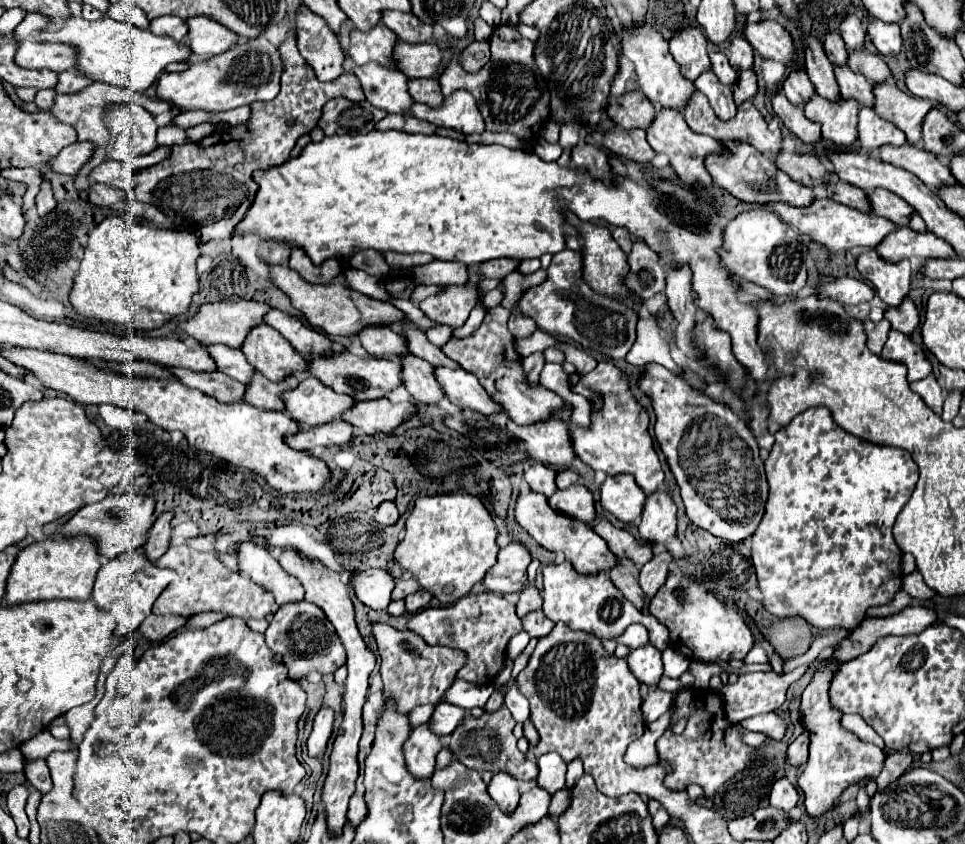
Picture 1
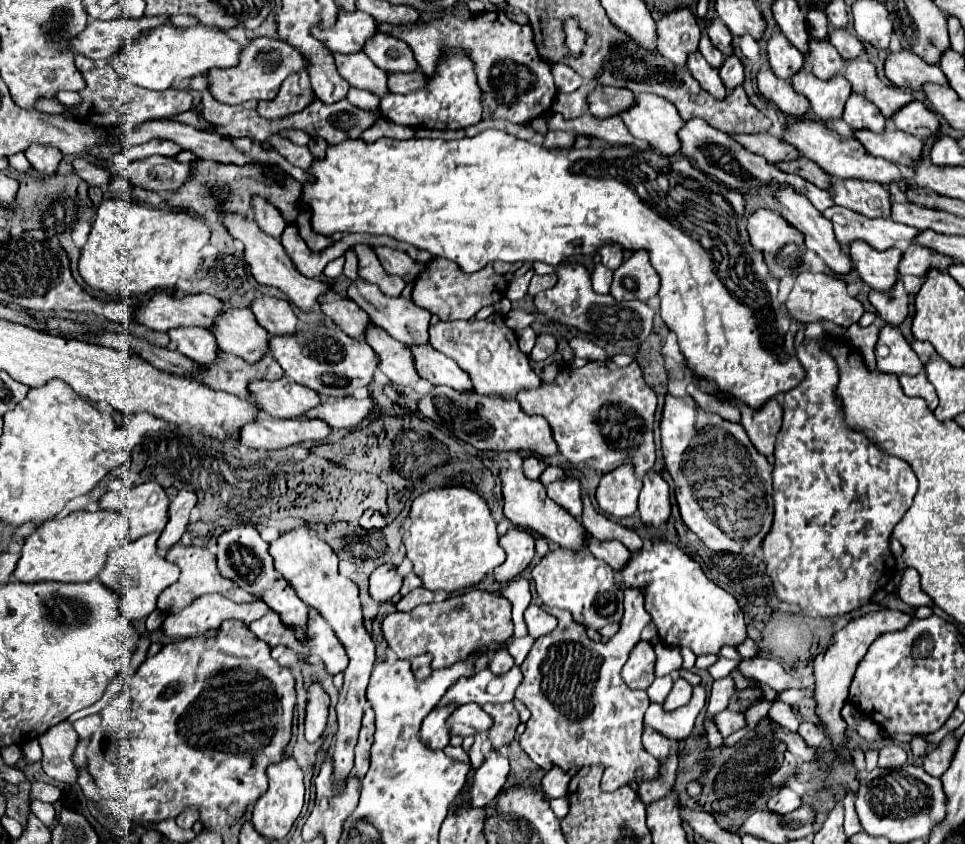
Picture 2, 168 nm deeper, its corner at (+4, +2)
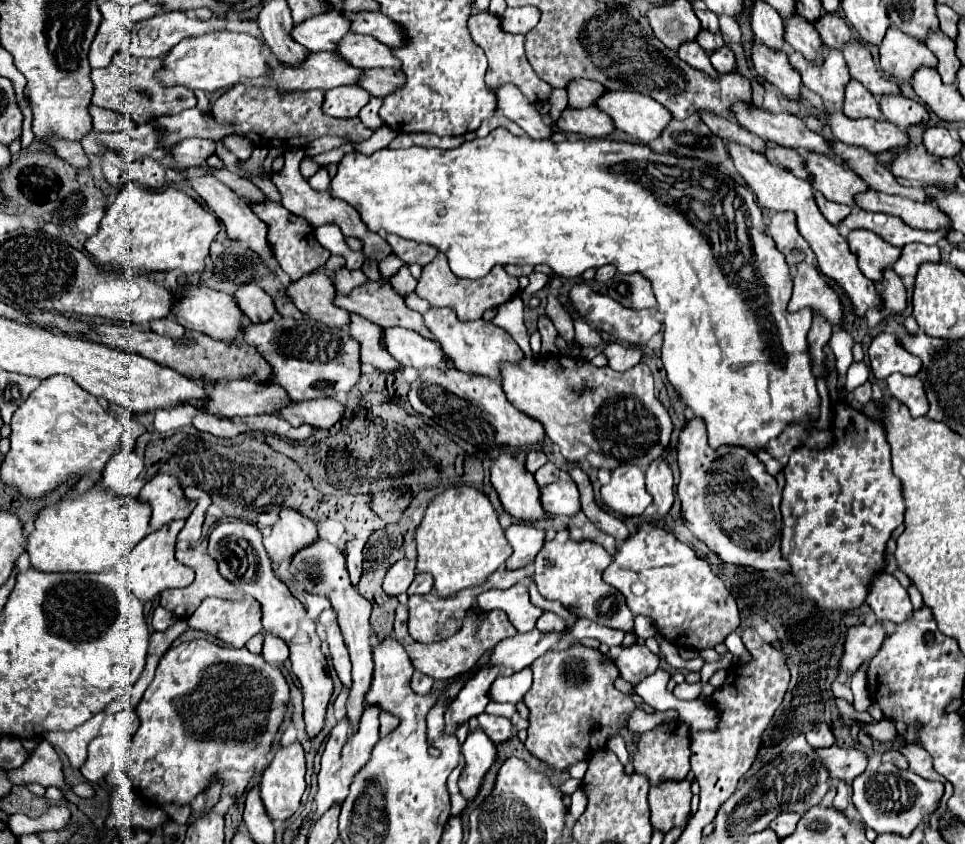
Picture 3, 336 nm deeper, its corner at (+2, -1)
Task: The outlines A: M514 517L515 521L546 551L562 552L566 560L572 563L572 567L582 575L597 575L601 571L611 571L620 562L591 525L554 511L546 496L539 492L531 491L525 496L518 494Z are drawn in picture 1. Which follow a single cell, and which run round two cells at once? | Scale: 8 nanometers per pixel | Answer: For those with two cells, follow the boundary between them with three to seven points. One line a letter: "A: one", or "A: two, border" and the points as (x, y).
A: one

